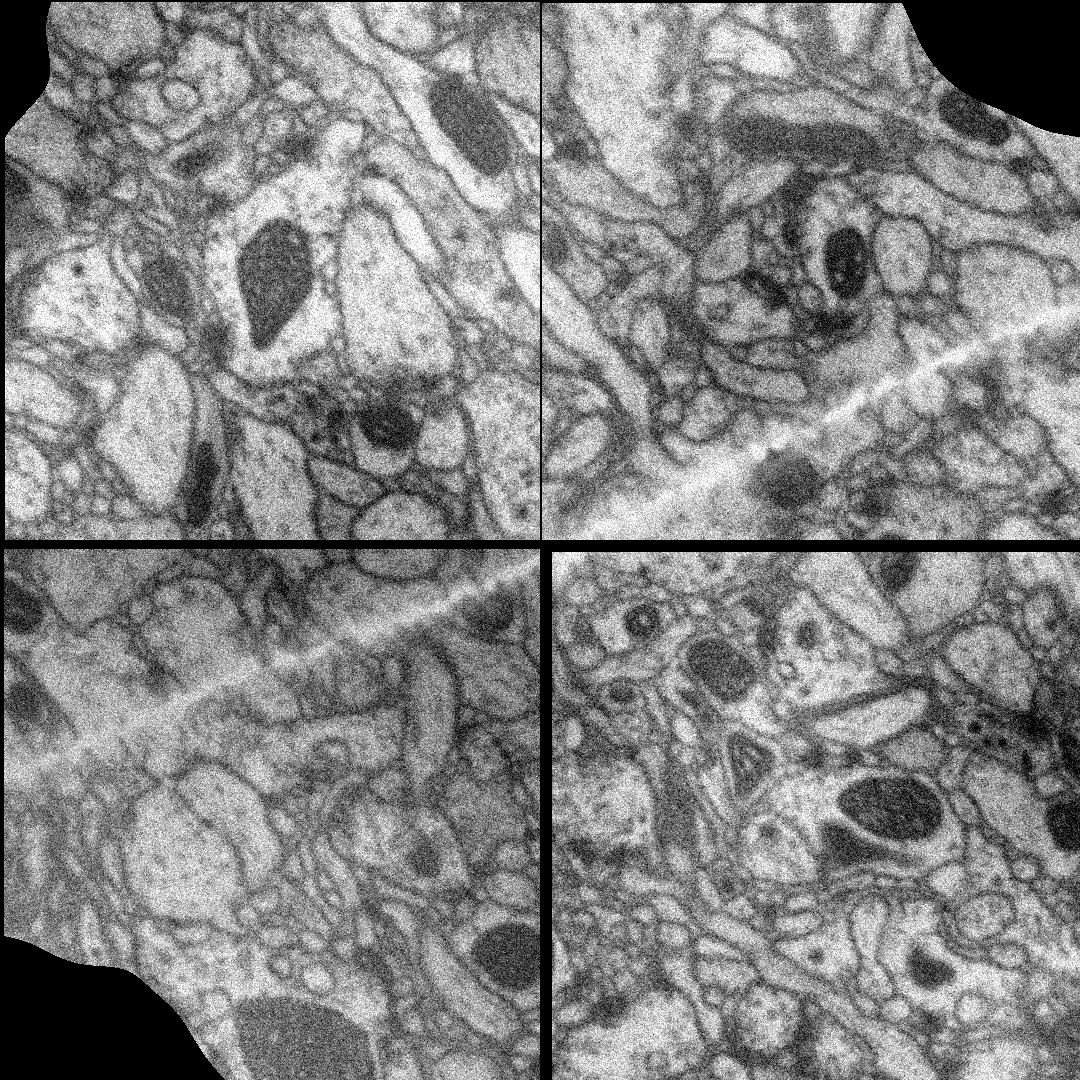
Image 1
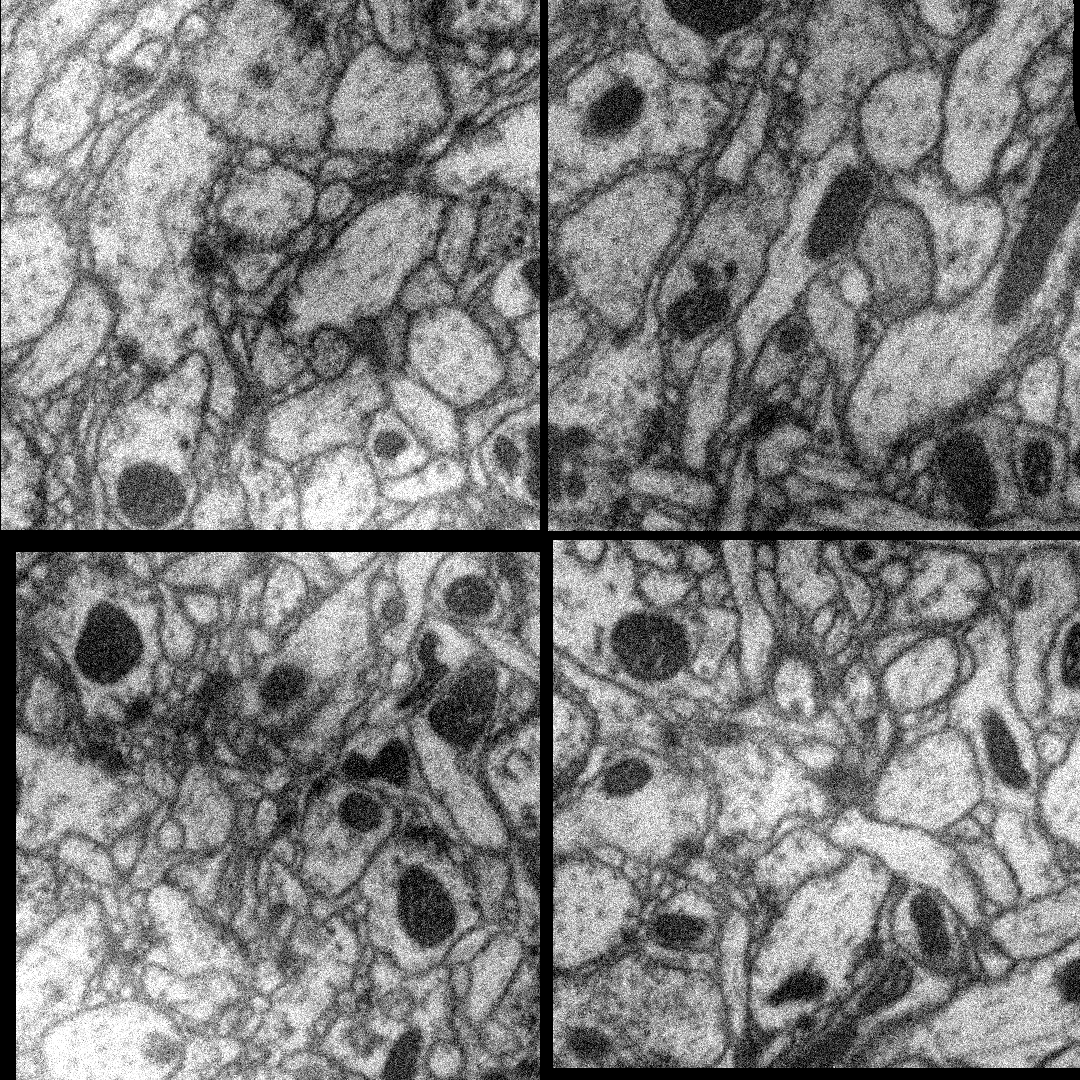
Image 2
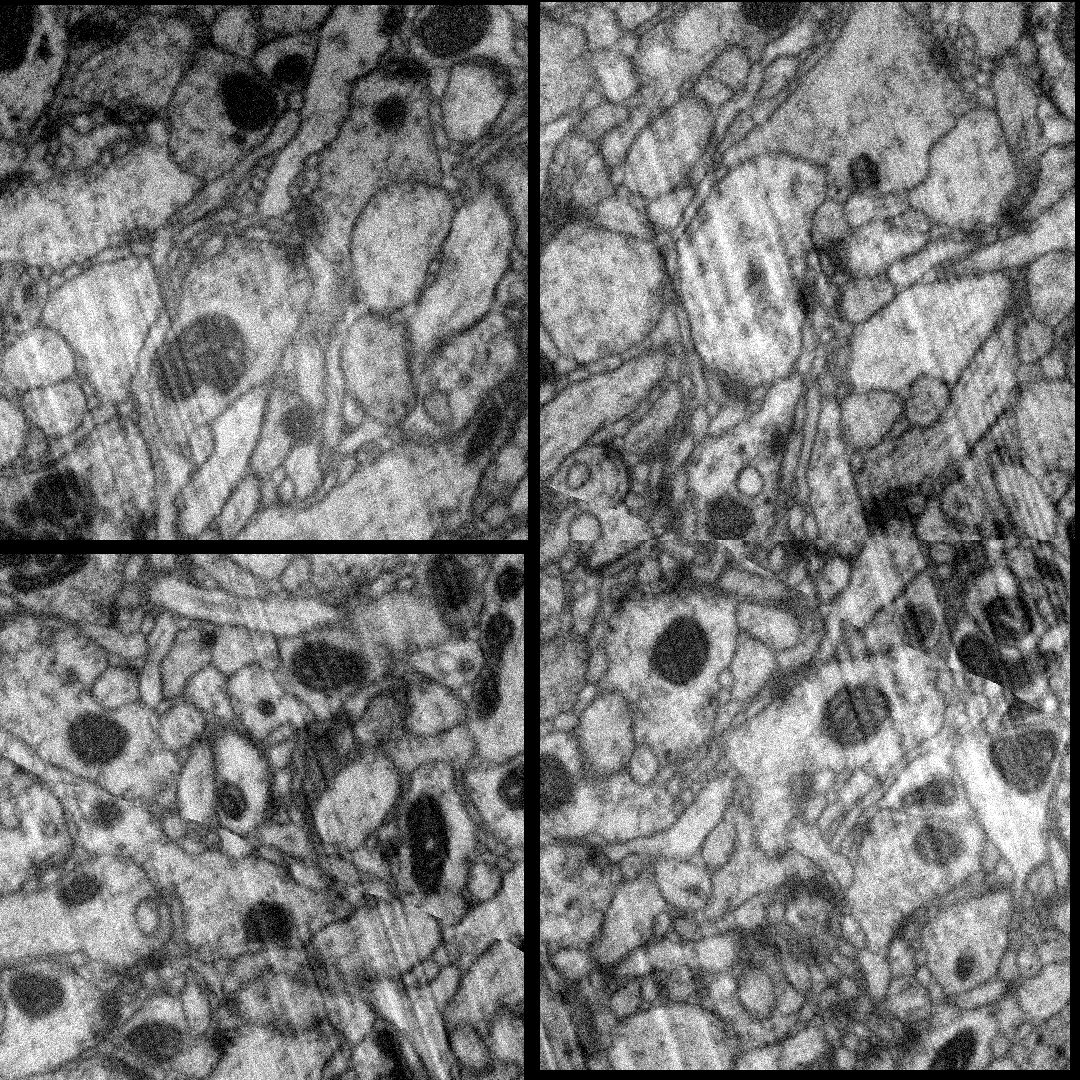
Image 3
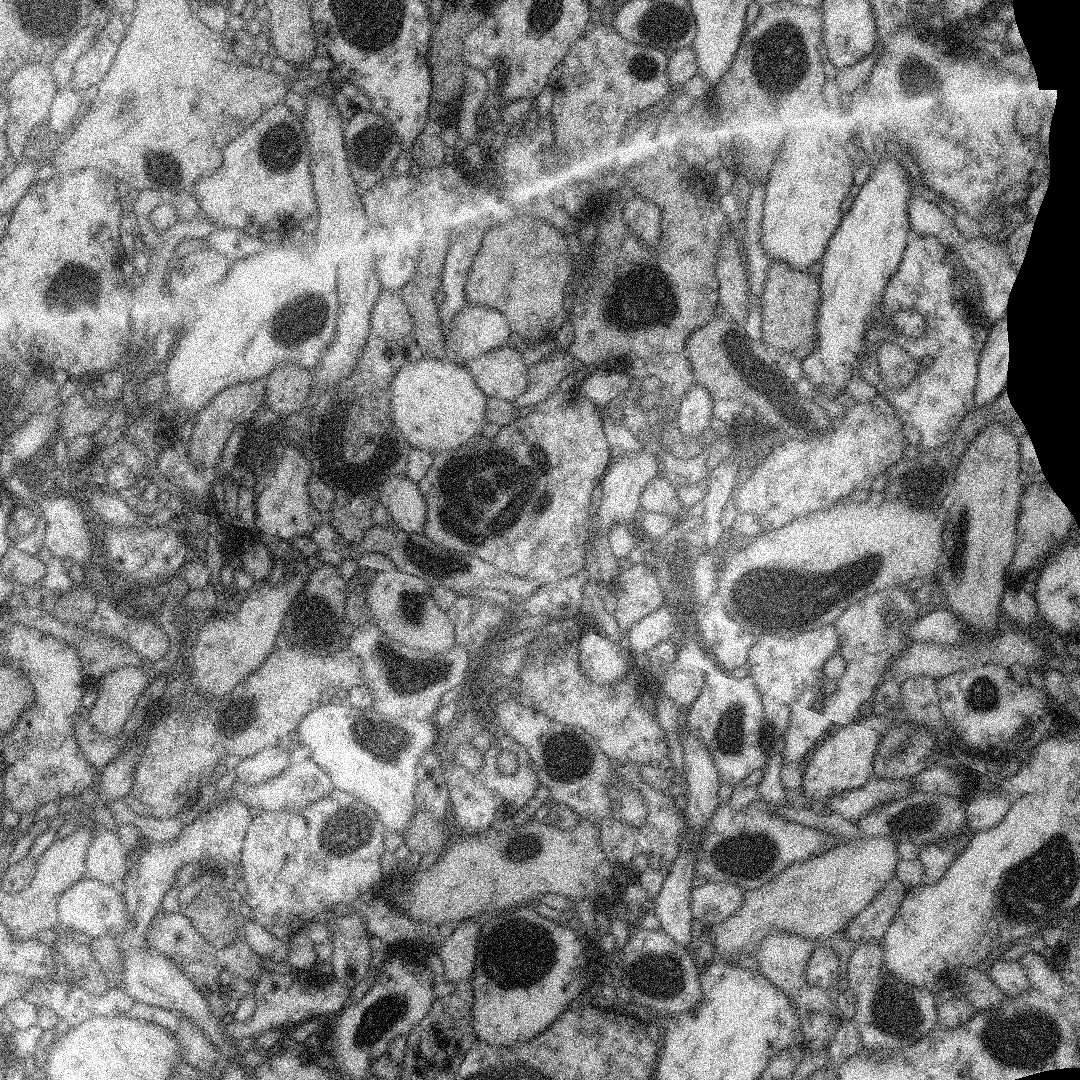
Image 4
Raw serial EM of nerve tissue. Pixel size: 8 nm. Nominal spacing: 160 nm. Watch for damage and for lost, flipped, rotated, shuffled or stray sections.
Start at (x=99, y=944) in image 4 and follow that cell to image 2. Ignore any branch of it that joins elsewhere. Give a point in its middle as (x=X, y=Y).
(x=153, y=776)

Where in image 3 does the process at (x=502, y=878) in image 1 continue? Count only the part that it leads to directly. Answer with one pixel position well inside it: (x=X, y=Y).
(x=753, y=664)

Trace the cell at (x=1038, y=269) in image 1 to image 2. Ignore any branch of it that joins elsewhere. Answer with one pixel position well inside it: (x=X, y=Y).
(x=937, y=782)

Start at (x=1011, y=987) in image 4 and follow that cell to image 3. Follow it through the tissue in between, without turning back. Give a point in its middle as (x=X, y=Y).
(x=510, y=1041)

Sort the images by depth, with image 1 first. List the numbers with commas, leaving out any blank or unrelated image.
1, 2, 3, 4

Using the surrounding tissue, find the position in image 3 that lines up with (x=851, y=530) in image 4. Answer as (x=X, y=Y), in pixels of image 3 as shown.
(x=397, y=607)

